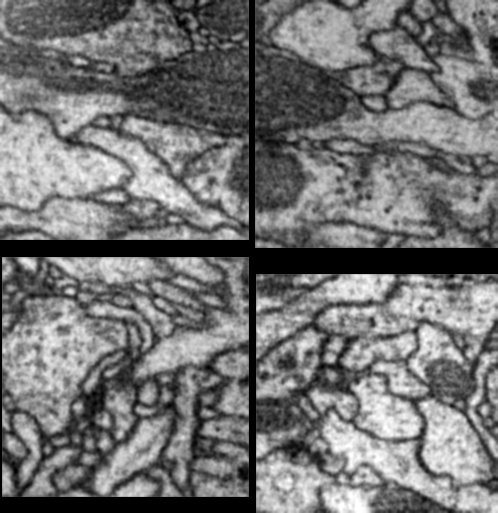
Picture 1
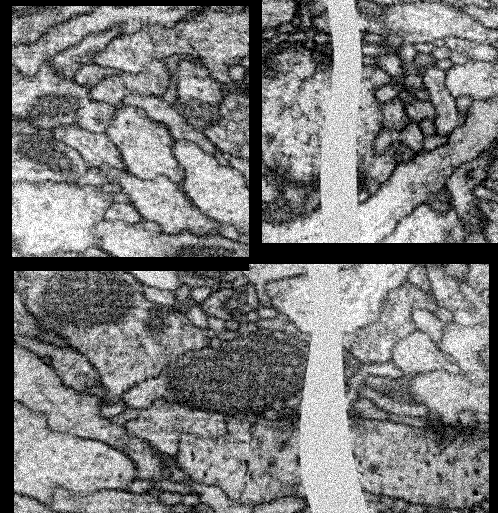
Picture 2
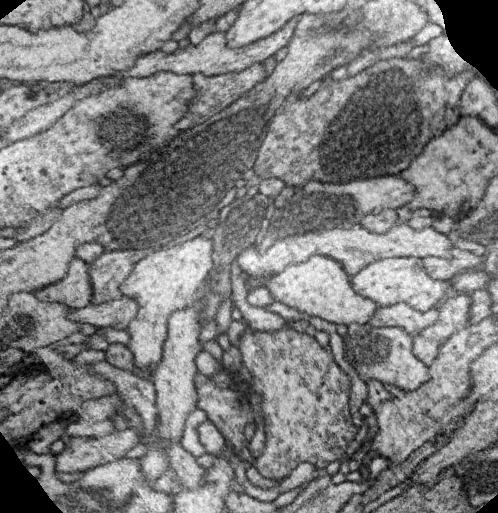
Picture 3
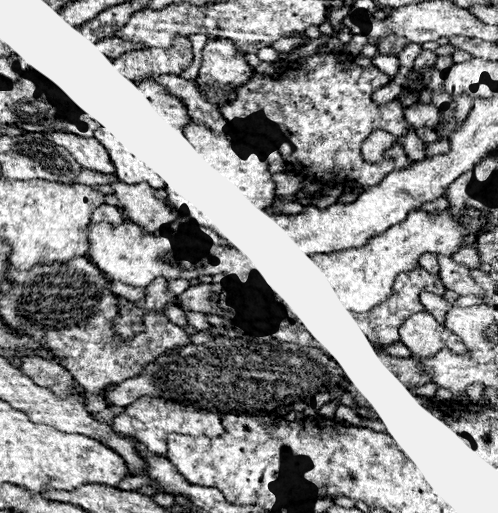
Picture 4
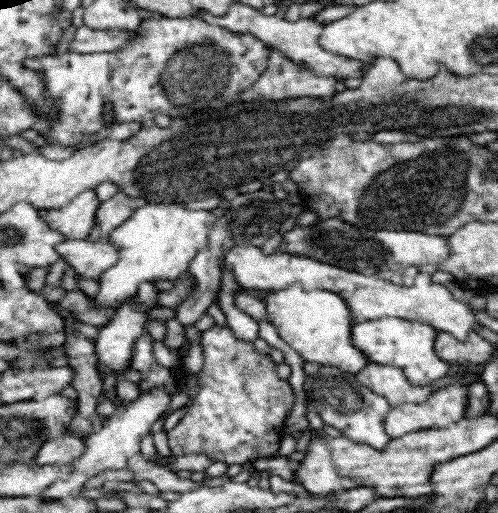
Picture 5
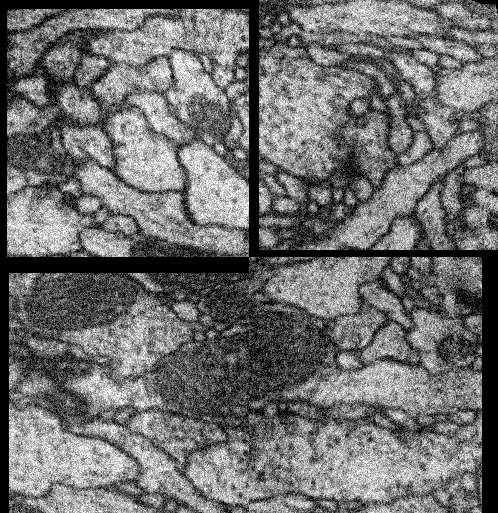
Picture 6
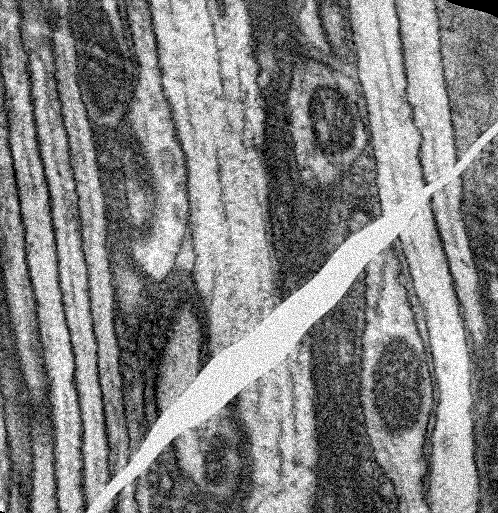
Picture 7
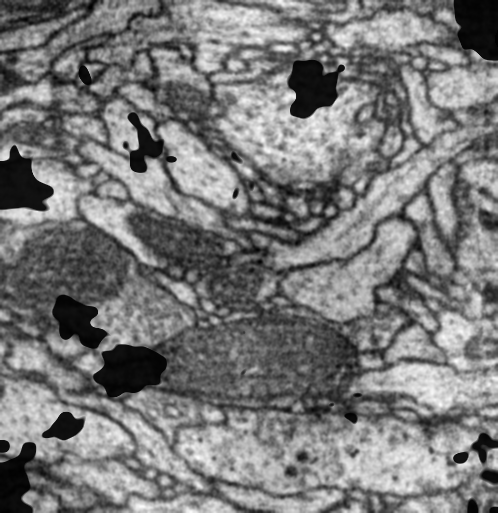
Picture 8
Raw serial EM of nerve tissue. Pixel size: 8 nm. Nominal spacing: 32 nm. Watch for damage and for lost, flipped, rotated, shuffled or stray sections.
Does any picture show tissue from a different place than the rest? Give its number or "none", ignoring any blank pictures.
7

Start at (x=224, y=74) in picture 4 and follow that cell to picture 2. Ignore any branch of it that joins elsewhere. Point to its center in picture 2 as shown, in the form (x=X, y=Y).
(x=199, y=95)

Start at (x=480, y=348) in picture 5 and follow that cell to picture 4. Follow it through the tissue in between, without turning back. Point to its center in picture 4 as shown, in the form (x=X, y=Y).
(x=91, y=154)

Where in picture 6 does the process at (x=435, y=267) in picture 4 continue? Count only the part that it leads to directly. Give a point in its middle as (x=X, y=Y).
(x=400, y=261)

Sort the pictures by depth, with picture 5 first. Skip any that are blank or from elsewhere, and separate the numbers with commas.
5, 1, 3, 6, 8, 2, 4

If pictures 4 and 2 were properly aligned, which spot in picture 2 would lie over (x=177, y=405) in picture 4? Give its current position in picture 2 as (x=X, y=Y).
(x=191, y=406)

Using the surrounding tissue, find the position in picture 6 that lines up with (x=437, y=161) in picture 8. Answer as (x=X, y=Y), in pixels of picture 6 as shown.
(x=449, y=162)

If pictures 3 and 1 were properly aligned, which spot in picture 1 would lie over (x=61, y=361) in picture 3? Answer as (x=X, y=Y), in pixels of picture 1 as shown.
(x=475, y=39)

